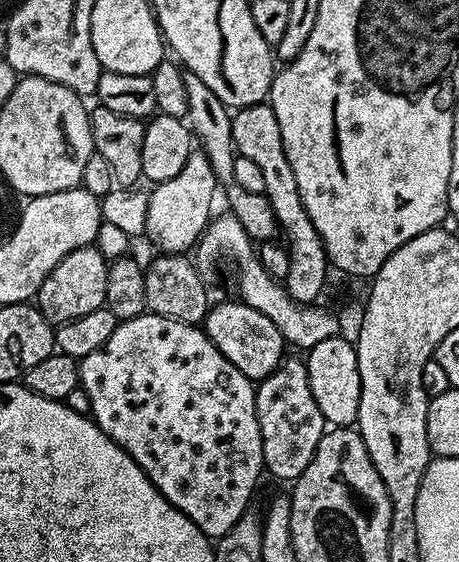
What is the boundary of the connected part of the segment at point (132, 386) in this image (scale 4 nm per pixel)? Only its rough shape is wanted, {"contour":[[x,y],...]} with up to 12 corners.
{"contour":[[120,321],[92,420],[210,538],[265,468],[257,393],[198,325]]}

